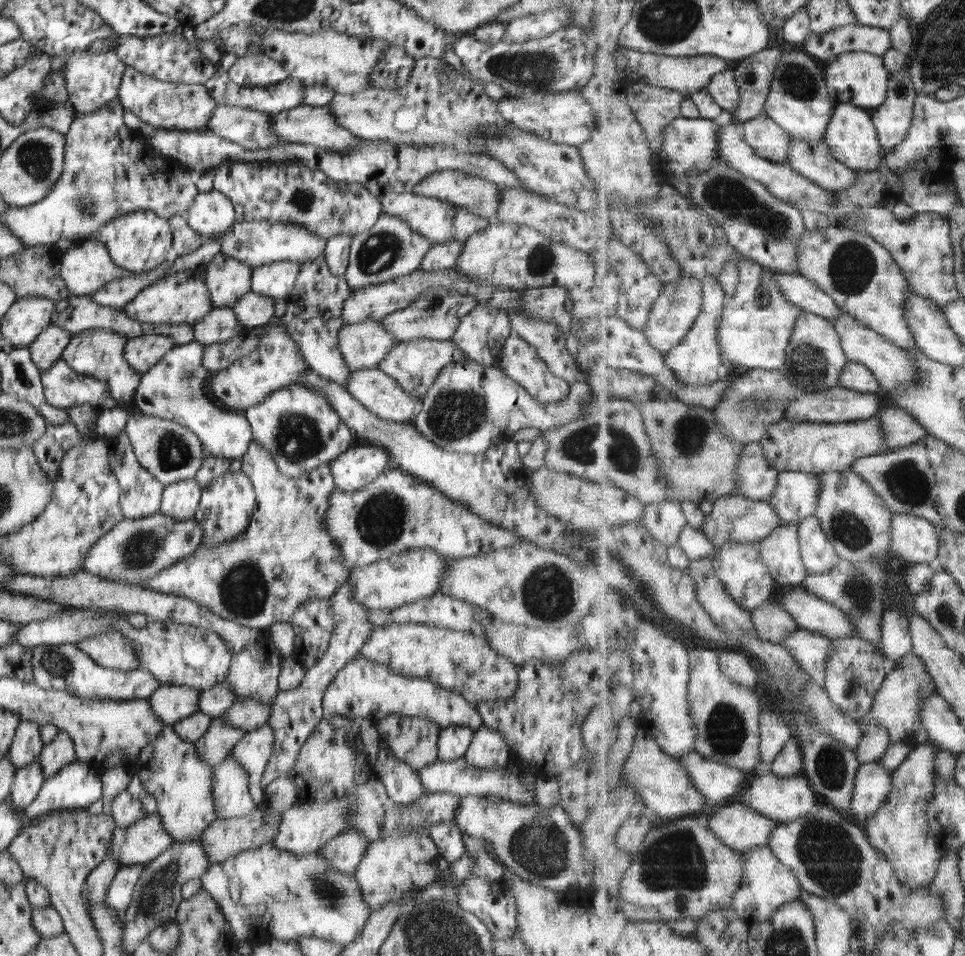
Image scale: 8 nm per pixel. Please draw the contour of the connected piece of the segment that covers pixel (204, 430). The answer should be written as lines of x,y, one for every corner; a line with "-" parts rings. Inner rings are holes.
190,340
185,345
174,346
164,354
164,358
161,358
152,369
141,376
140,385
138,385
132,400
140,408
141,412
148,416
163,418
187,426
200,439
206,454
224,457
230,462
234,459
242,460
253,440
250,423
244,412
225,409
209,393
206,383
208,383
212,375
202,366
204,349
205,345
194,340

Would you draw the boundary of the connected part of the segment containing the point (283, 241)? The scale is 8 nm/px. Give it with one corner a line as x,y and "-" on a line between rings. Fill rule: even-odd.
236,221
222,235
219,243
220,252
252,268
272,262
314,260
325,253
327,244
318,235
306,230
305,226
272,221

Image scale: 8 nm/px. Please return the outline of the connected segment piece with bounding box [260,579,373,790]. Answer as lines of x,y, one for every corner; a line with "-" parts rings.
347,579
328,598
331,601
331,610
335,614
335,627
331,632
328,648
315,662
315,665
307,669
306,676
298,688
279,690
272,701
273,705
270,708
270,719
268,719
267,725
274,732
274,749
272,749
272,757
264,769
260,782
262,790
265,790
276,779
290,776
290,771
294,769
294,763
296,763
300,749
325,716
323,696
326,687
337,671
345,667
345,664
349,663
352,657
360,652
366,639
373,631
373,624
367,617
369,616
369,608
351,596
353,596
353,588

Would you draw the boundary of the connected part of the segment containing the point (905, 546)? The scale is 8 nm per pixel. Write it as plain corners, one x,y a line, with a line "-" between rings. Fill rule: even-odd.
895,513
893,556
913,563
931,564
936,570
945,568
942,557
941,528
909,513

